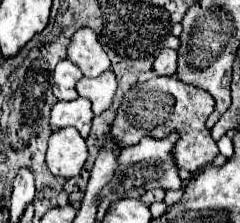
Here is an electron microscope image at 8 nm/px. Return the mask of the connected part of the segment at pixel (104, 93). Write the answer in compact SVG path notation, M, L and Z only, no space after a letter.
M107 70L97 78L81 78L77 82L77 94L93 102L95 114L101 114L111 106L115 98L115 90L117 90L117 78L113 70Z

